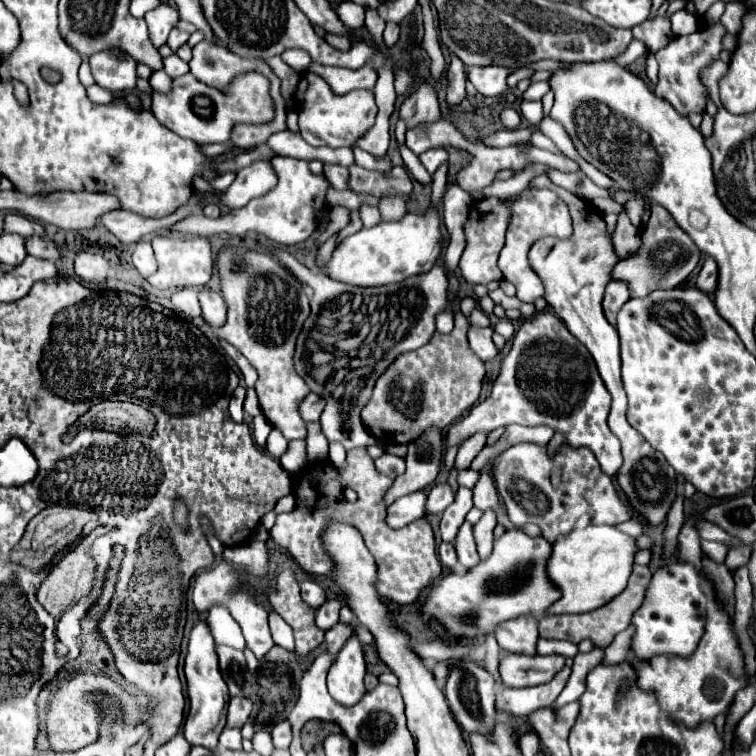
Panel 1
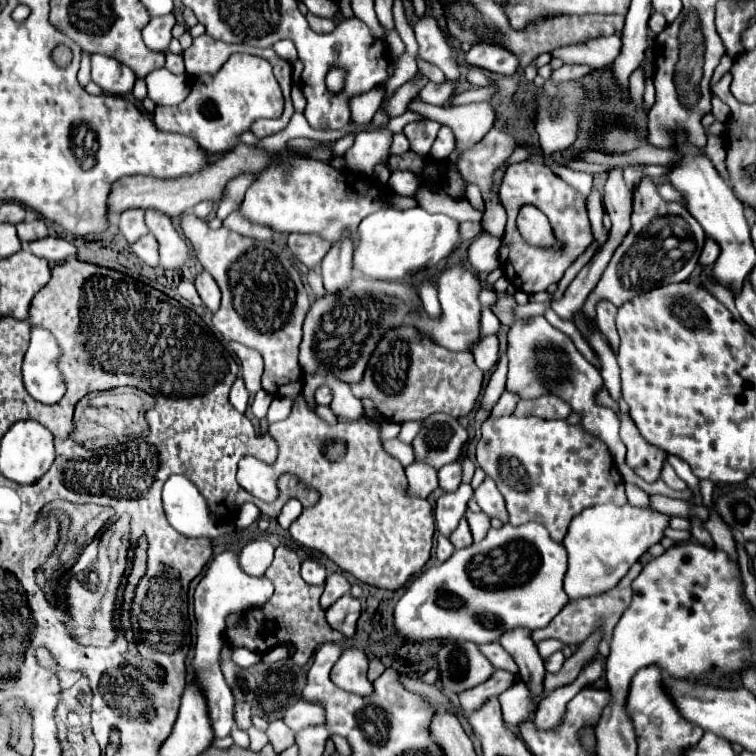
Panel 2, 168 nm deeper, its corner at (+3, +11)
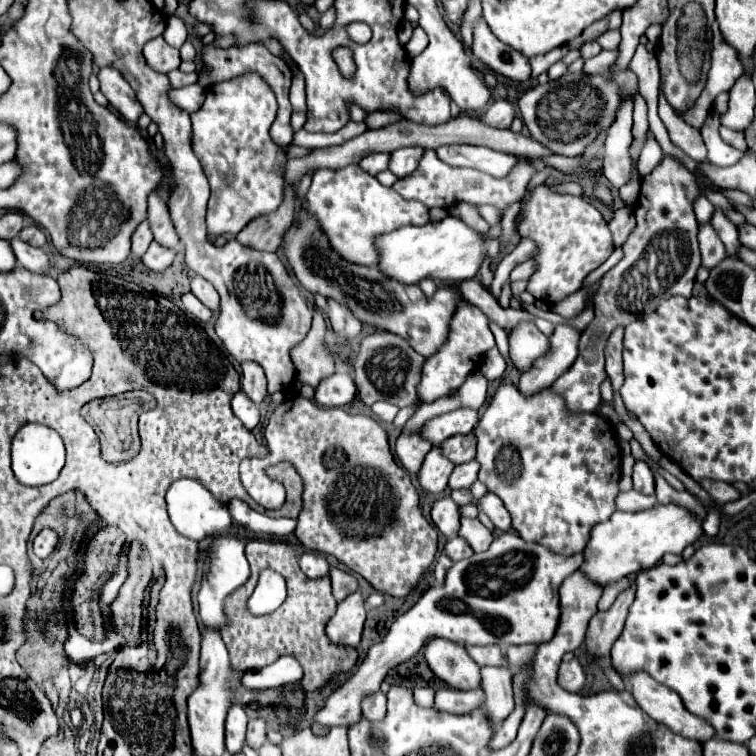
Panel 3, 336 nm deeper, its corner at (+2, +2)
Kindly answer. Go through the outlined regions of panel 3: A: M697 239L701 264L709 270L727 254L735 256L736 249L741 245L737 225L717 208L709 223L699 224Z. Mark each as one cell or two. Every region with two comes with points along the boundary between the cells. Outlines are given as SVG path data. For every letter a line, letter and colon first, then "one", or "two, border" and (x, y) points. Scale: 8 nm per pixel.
A: two, border (708, 223), (724, 245), (727, 253)

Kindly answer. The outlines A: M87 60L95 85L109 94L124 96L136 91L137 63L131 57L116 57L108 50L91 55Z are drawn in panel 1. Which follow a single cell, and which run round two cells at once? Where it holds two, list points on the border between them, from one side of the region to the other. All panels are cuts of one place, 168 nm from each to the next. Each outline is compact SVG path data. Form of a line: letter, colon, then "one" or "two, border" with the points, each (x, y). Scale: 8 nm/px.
A: one

